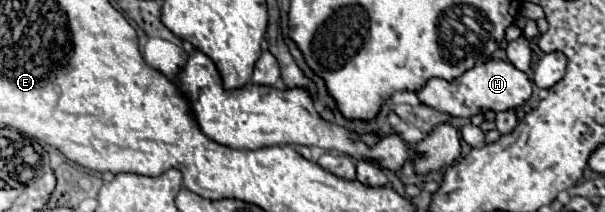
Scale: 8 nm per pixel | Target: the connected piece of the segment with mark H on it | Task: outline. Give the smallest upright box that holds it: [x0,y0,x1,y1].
[416,61,532,117]

